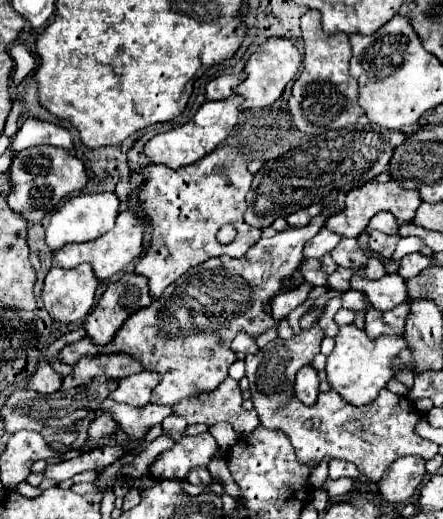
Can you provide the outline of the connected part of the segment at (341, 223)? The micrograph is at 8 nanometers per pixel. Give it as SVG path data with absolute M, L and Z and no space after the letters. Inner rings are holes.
M373 180L373 182L367 182L367 184L361 186L361 188L351 190L351 192L345 196L345 202L349 202L347 208L345 208L343 212L331 216L331 218L327 220L327 224L325 224L325 228L329 228L329 230L341 234L341 238L357 238L361 232L365 232L369 220L371 220L377 212L383 212L383 210L385 210L385 212L391 212L391 214L395 216L395 220L397 220L399 226L411 222L411 220L415 218L417 206L421 204L421 198L419 198L419 192L399 186L399 184L395 184L395 180L389 180L387 184L379 184L379 182Z

